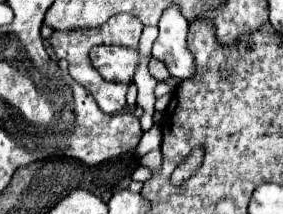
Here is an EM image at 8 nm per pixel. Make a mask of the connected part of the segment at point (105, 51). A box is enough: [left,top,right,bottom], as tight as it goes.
[90,46,138,83]

